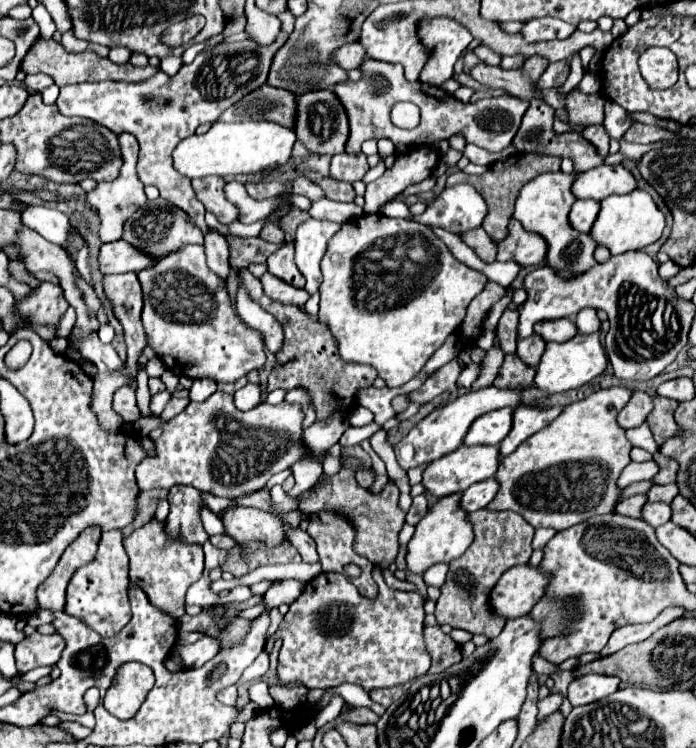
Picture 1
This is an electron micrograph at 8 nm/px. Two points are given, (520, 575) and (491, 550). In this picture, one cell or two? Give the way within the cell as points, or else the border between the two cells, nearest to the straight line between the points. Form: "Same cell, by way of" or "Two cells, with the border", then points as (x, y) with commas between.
Two cells, with the border (506, 620), (502, 616), (496, 616), (495, 612), (492, 611), (490, 603), (491, 590), (509, 568), (529, 563)

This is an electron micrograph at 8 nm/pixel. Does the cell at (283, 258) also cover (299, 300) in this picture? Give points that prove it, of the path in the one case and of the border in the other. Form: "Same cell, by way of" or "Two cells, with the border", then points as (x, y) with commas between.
Two cells, with the border (268, 271), (273, 276), (283, 280), (283, 282), (287, 282), (287, 284), (295, 286), (295, 288), (304, 289)

